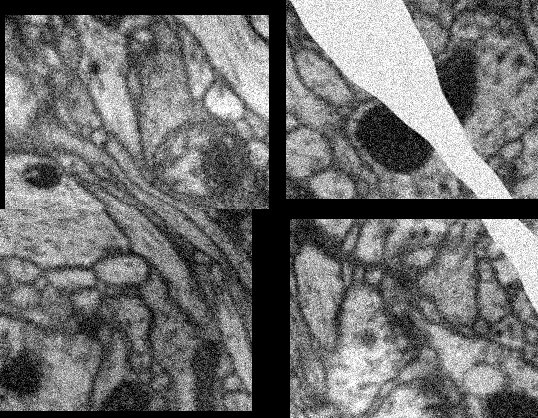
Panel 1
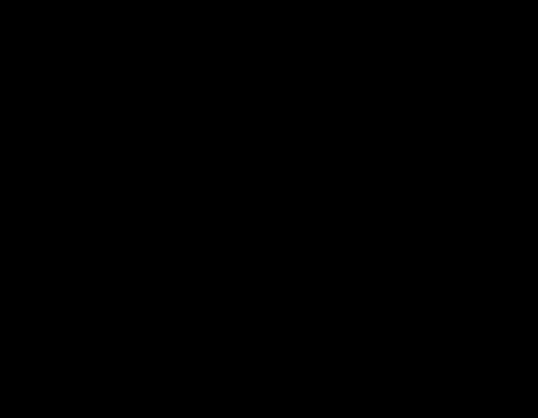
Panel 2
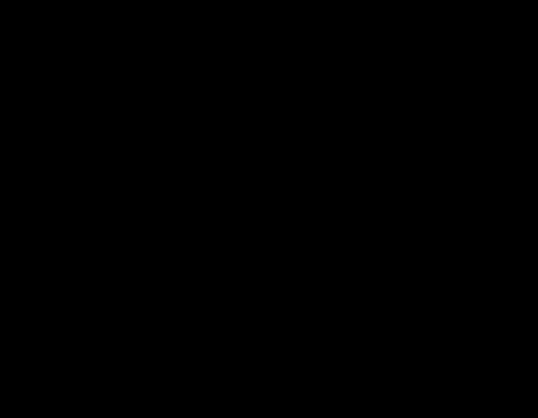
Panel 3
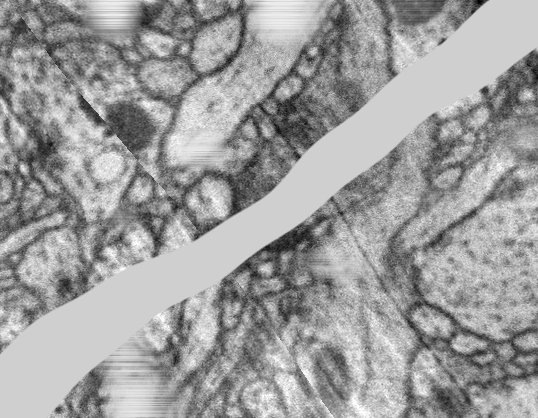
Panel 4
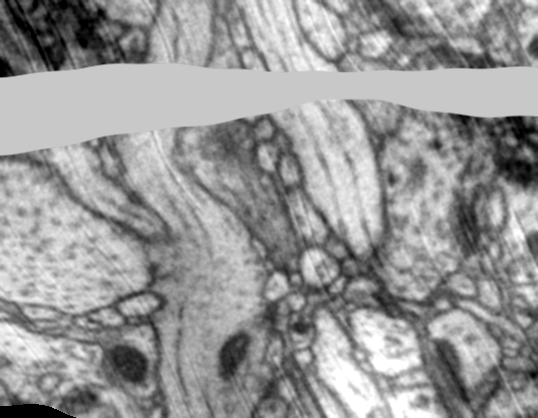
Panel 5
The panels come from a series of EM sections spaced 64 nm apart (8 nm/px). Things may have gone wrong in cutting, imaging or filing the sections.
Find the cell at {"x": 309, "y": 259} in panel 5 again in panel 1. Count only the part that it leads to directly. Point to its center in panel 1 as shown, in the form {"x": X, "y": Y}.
{"x": 331, "y": 188}

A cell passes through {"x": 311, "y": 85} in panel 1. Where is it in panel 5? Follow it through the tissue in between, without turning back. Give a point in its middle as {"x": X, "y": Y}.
{"x": 323, "y": 29}

